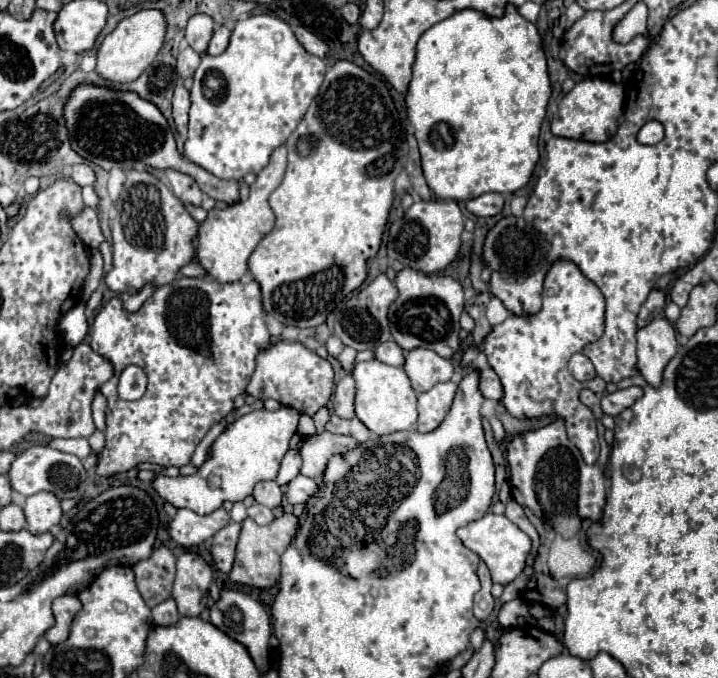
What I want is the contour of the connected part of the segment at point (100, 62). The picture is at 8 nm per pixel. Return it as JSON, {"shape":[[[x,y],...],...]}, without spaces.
{"shape":[[[143,9],[131,17],[125,17],[117,23],[117,27],[103,39],[97,51],[97,73],[111,83],[129,83],[135,81],[155,59],[159,49],[163,47],[167,33],[167,21],[163,11],[159,9]]]}

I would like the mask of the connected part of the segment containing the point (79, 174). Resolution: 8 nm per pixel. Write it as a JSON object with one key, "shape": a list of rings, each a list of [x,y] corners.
{"shape":[[[73,165],[69,175],[71,175],[71,179],[73,179],[77,185],[81,185],[81,187],[95,183],[95,173],[93,173],[93,169],[91,169],[89,165]]]}

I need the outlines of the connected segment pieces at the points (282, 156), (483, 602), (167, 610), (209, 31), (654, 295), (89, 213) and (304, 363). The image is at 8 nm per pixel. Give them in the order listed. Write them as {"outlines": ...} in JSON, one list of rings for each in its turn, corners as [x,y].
{"outlines":[[[[285,145],[277,147],[271,153],[269,165],[257,173],[255,183],[251,185],[251,193],[247,201],[237,201],[225,209],[211,209],[205,223],[199,227],[197,237],[197,257],[205,267],[207,275],[211,275],[219,283],[239,281],[247,273],[247,259],[257,247],[257,243],[273,229],[275,215],[267,203],[269,195],[279,187],[287,169],[287,149]]],[[[483,561],[479,563],[477,575],[479,575],[479,579],[481,579],[481,589],[479,589],[479,593],[475,595],[475,609],[473,609],[473,613],[475,613],[475,617],[477,617],[479,621],[485,621],[485,619],[491,615],[493,607],[495,607],[495,599],[493,599],[493,595],[491,595],[491,585],[493,585],[493,581],[491,581],[489,569],[487,569],[487,565],[485,565]]],[[[169,597],[163,603],[153,607],[153,623],[155,625],[173,625],[179,619],[181,619],[181,615],[177,611],[177,603],[173,597]]],[[[193,15],[187,23],[187,29],[185,29],[185,39],[187,43],[197,51],[197,53],[205,53],[207,45],[209,45],[209,39],[213,35],[213,19],[209,15]]],[[[653,289],[647,297],[647,301],[643,303],[641,311],[639,311],[639,317],[637,317],[637,325],[643,327],[647,325],[653,317],[657,315],[663,315],[663,309],[665,309],[665,299],[667,299],[667,293],[663,289]]],[[[83,207],[83,211],[73,215],[71,225],[87,247],[99,247],[99,243],[103,241],[103,233],[99,229],[97,213],[91,207]]],[[[277,341],[269,343],[257,355],[257,369],[245,389],[245,393],[259,399],[275,399],[299,413],[315,415],[319,407],[327,405],[333,393],[333,367],[327,359],[307,349],[299,341]]]]}

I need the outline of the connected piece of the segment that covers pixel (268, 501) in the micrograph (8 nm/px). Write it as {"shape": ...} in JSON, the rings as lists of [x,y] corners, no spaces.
{"shape":[[[261,481],[253,489],[253,497],[255,497],[255,501],[259,505],[265,505],[269,509],[275,509],[275,507],[281,505],[283,491],[281,491],[281,487],[275,481]]]}

